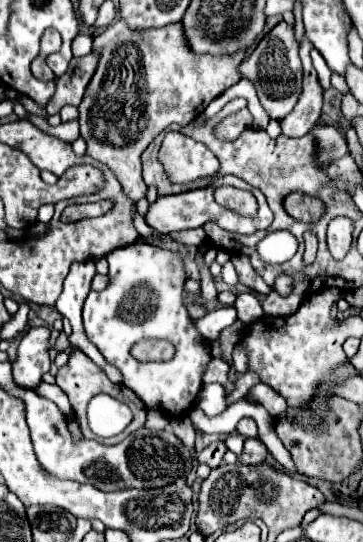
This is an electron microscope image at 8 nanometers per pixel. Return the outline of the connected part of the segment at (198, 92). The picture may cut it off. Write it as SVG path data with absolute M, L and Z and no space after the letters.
M114 20L102 34L94 38L94 48L100 50L100 64L86 86L86 94L78 106L80 110L80 136L86 140L86 154L102 164L106 164L112 174L118 178L124 194L138 202L146 196L146 184L142 180L140 156L146 146L170 124L186 126L206 106L220 96L224 90L234 86L240 80L238 64L244 58L244 50L234 56L212 56L212 54L194 54L188 48L188 42L182 32L182 24L168 24L164 28L152 28L144 32L130 32L122 20Z

